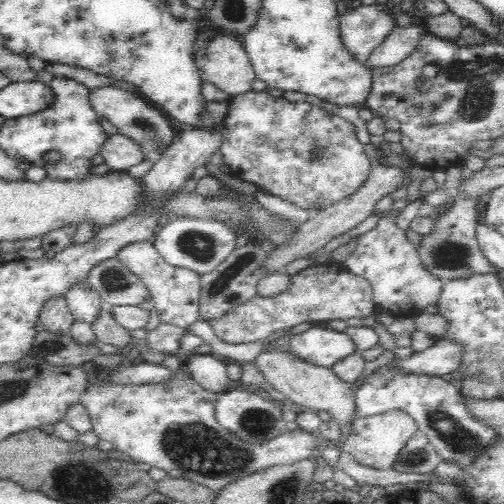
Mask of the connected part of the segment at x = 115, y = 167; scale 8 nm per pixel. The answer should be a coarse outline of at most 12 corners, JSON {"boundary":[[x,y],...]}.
{"boundary":[[108,135],[98,154],[115,172],[145,159],[139,144]]}

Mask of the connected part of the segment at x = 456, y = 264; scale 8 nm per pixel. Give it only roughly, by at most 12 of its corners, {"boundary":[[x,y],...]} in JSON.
{"boundary":[[458,195],[416,246],[442,284],[498,274],[479,250],[478,201]]}

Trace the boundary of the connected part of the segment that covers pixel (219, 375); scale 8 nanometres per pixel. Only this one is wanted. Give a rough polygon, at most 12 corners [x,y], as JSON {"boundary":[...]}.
{"boundary":[[194,354],[183,364],[202,389],[218,394],[230,388],[227,361]]}

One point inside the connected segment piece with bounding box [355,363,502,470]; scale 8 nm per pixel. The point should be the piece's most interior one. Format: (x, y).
(438, 408)

